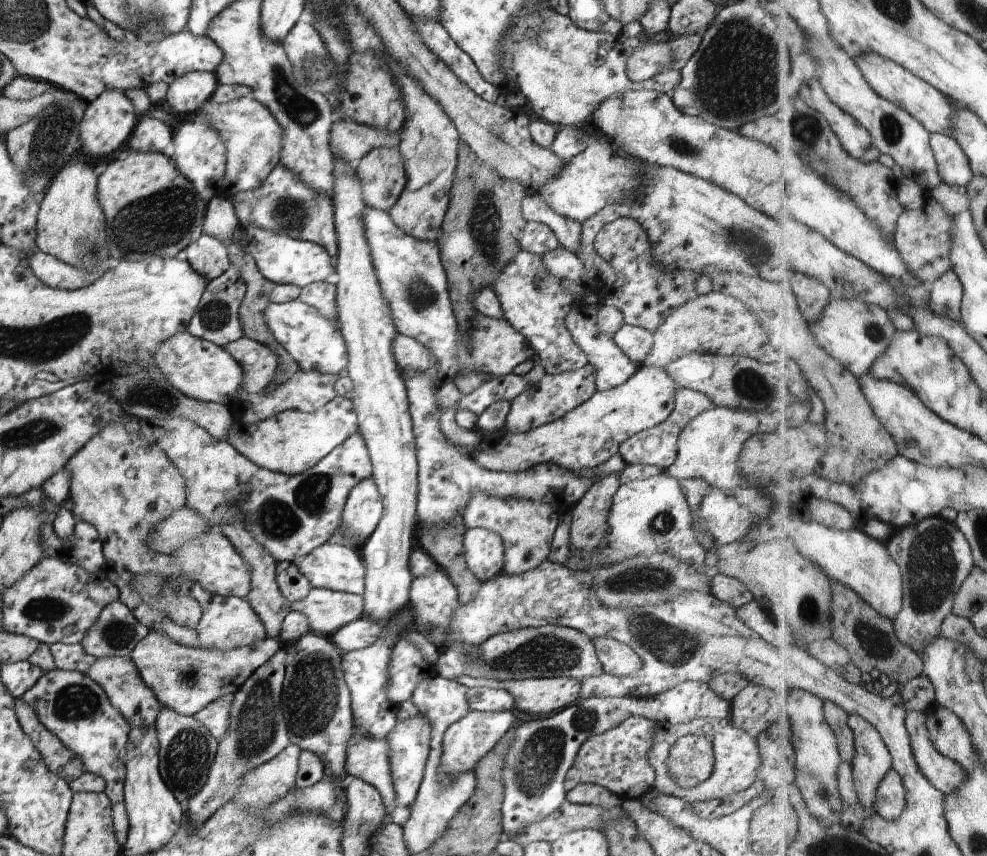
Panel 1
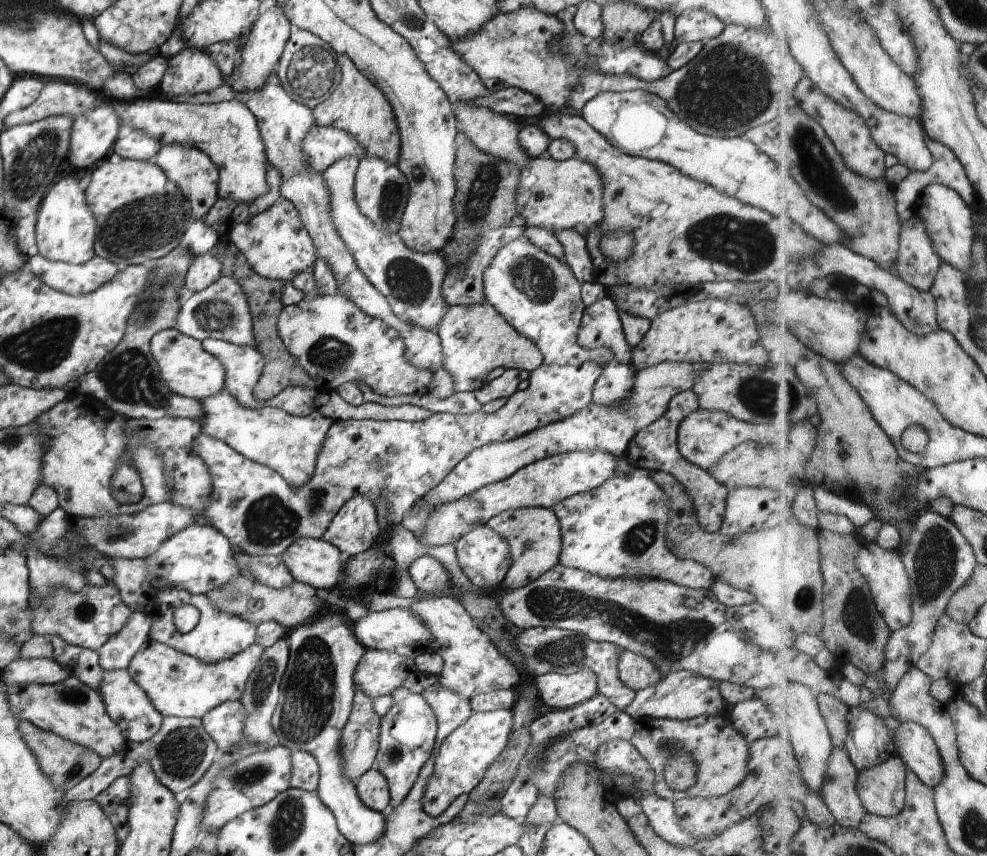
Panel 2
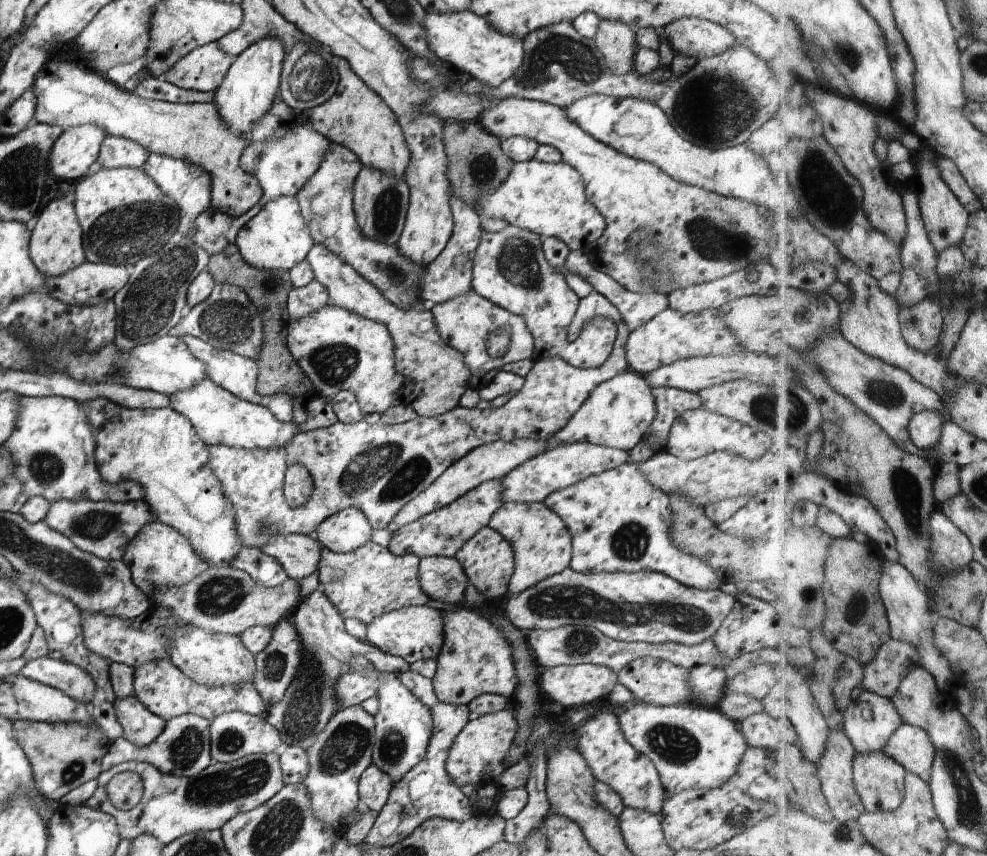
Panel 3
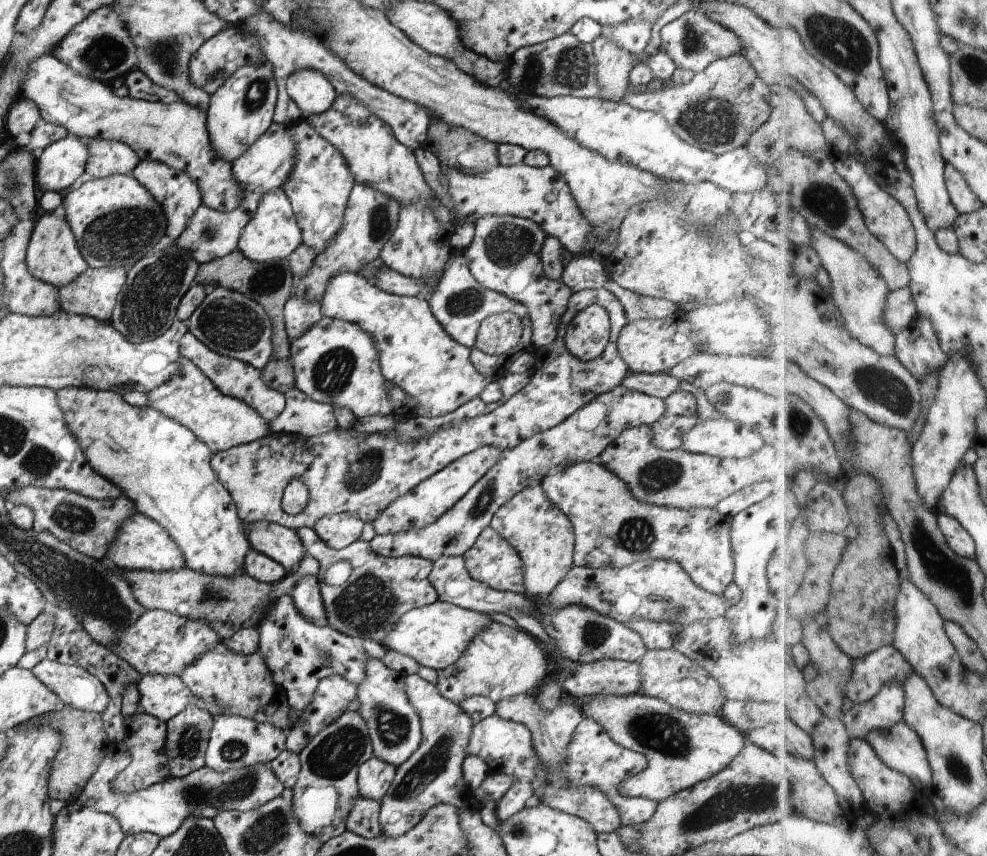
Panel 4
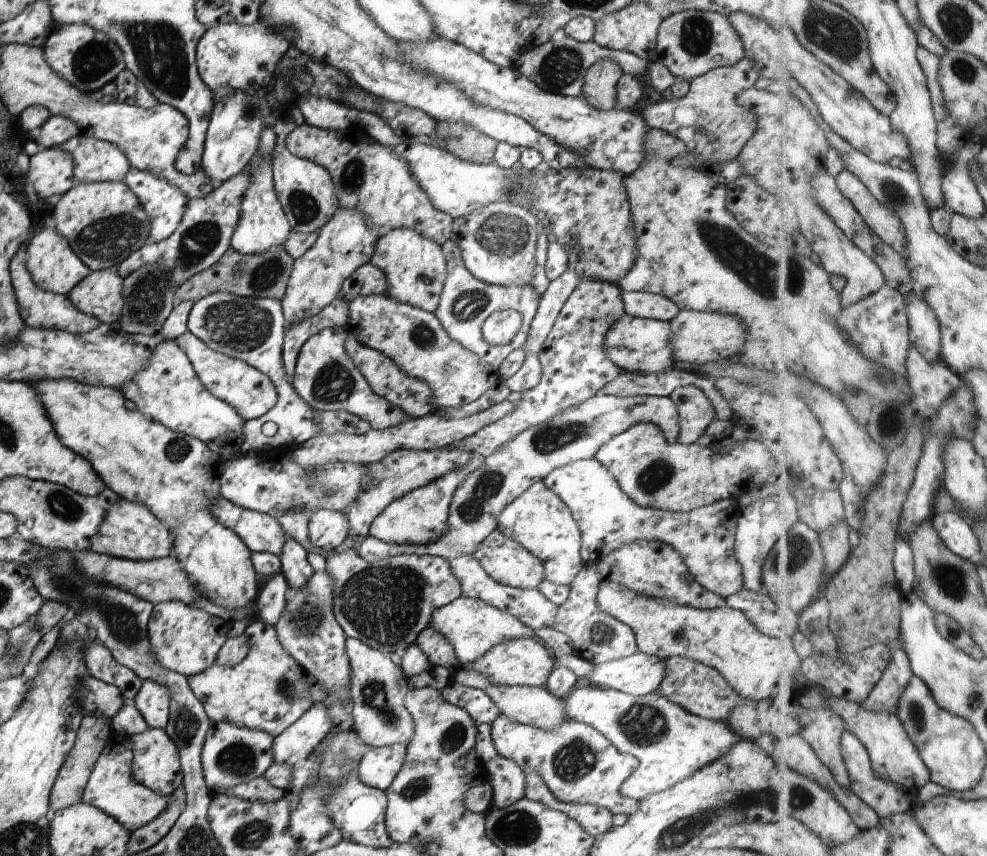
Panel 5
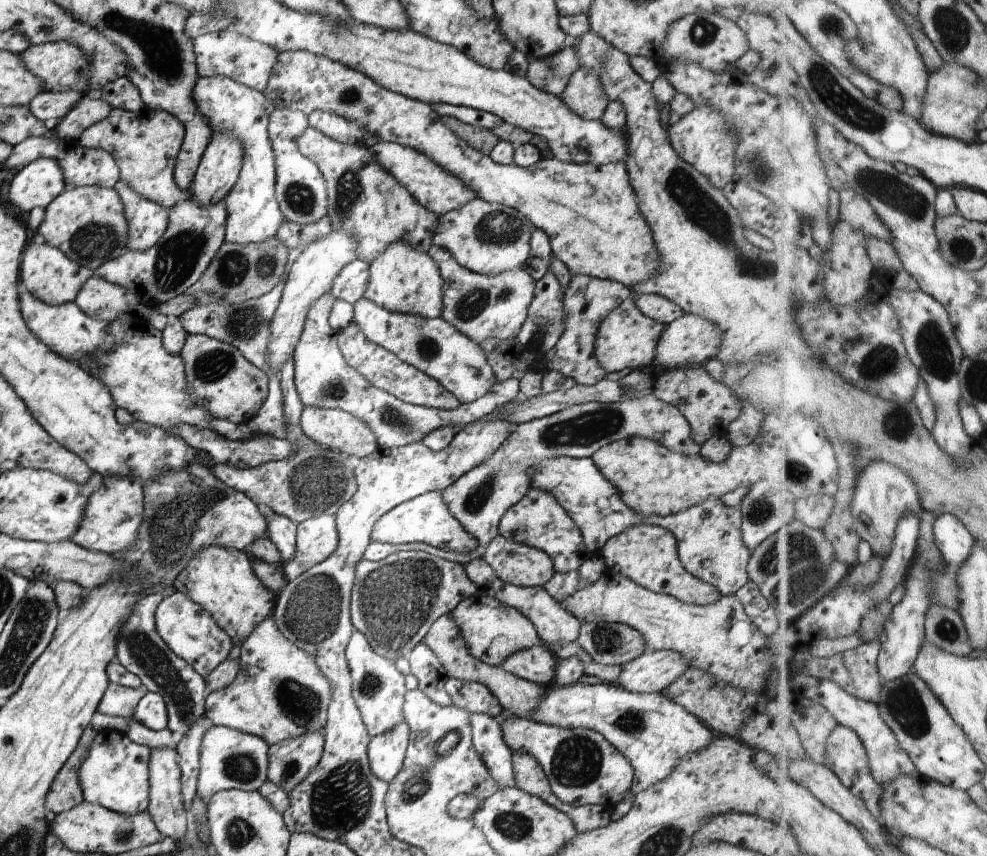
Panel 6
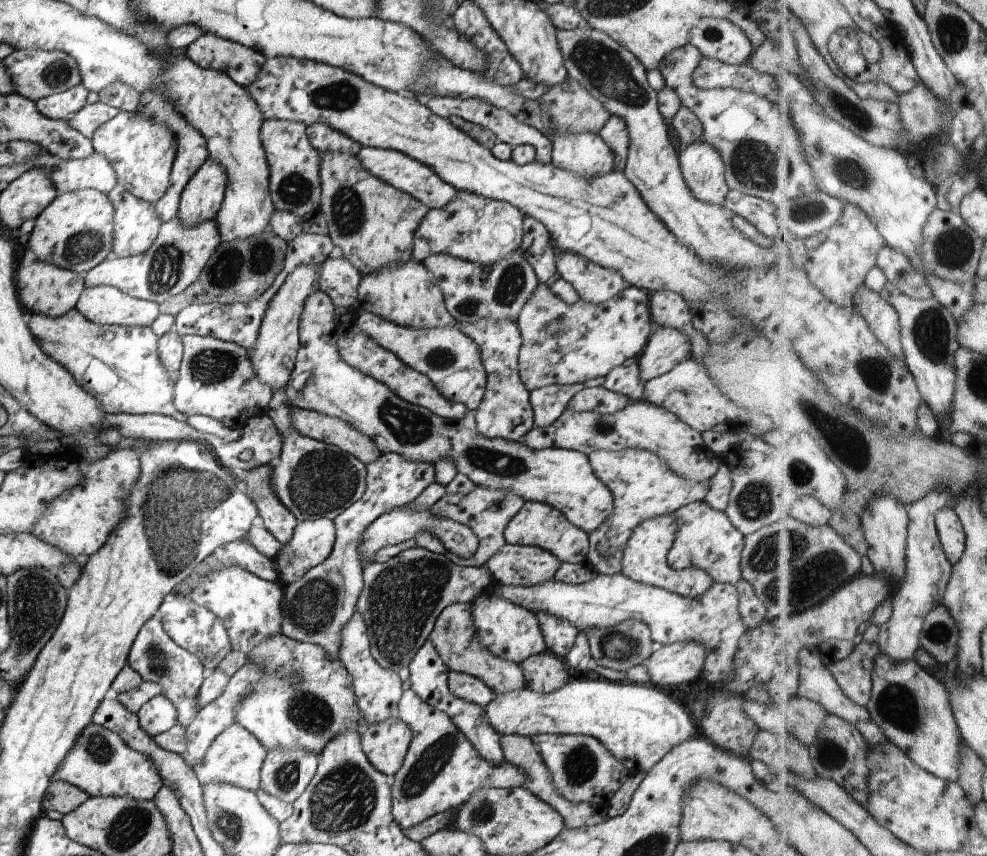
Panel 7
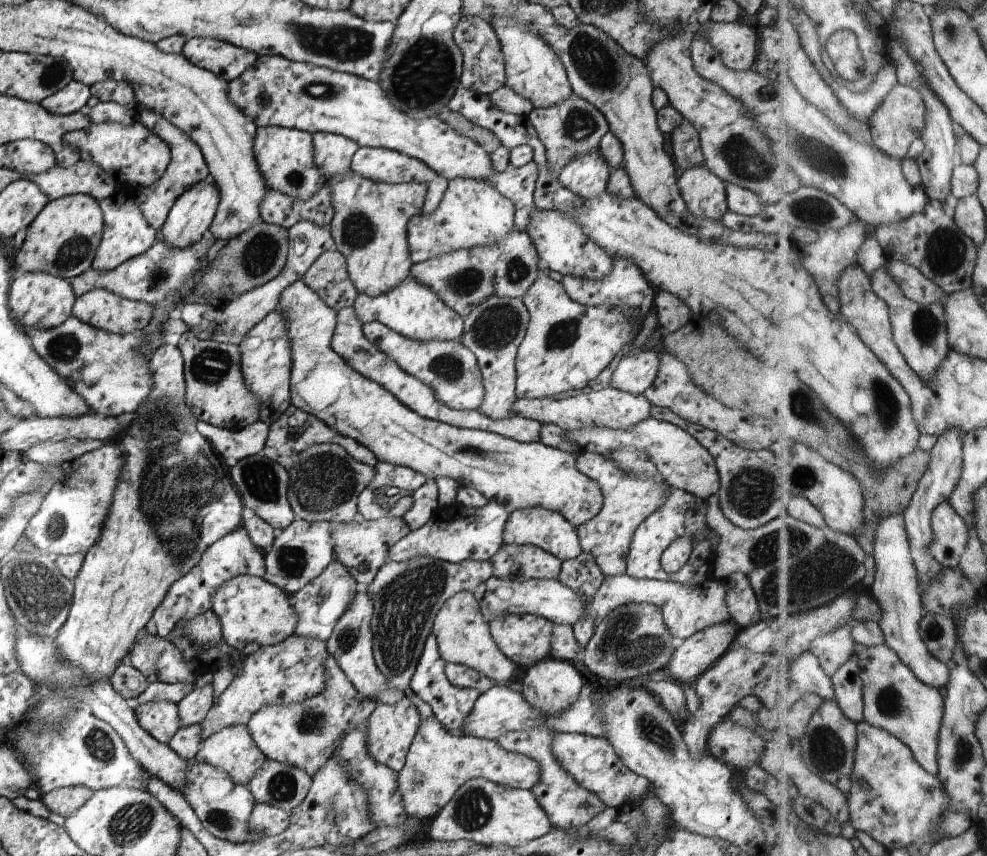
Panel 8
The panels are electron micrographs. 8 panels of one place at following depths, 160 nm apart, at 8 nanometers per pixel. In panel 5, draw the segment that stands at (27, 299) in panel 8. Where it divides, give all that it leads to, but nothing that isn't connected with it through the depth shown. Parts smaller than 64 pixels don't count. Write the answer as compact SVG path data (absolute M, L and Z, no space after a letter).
M44 228L32 237L27 245L26 264L32 280L42 290L66 295L83 279L91 270L78 258L70 248L68 241L54 229Z

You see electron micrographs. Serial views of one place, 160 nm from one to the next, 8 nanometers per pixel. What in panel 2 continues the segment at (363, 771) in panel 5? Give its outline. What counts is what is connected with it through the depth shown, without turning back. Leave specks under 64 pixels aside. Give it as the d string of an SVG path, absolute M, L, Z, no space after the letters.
M372 768L357 778L355 789L360 800L369 809L384 812L390 804L388 781L377 768Z

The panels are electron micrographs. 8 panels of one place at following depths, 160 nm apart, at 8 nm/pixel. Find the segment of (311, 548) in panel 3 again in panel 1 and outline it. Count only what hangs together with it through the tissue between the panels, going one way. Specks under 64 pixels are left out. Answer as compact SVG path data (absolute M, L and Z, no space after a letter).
M326 542L308 552L305 557L296 560L295 563L312 587L354 593L361 596L364 594L367 569L359 550Z

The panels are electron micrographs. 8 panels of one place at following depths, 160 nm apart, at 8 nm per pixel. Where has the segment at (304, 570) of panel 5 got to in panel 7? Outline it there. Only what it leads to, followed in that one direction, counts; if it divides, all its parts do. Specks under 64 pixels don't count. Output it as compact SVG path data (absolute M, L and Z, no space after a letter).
M268 465L249 470L246 481L246 494L255 502L259 512L258 522L281 544L292 538L297 518L280 502L271 485L273 468Z

